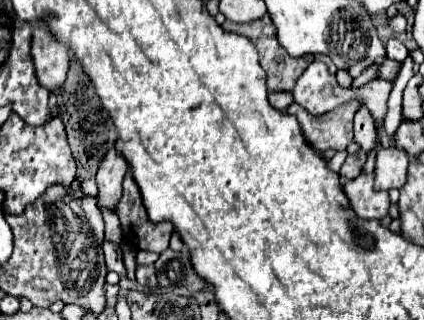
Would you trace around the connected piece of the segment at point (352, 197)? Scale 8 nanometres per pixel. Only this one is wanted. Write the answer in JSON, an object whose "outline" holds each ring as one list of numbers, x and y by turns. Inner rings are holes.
{"outline":[[361,173,357,179,345,181,343,185,353,209,363,219,381,219,389,211,389,193,373,187,373,173]]}

